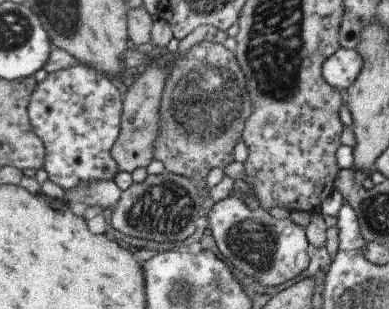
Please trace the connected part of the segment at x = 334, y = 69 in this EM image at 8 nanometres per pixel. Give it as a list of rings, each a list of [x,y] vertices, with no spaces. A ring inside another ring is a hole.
[[[339,48],[323,64],[323,77],[334,88],[350,88],[362,68],[362,57],[356,49]]]

